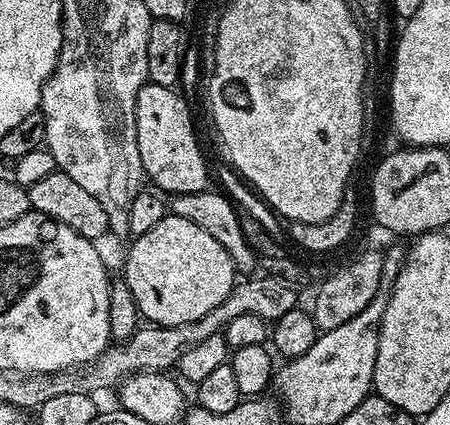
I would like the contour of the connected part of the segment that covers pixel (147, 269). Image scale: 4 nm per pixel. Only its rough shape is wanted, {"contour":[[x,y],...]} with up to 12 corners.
{"contour":[[169,213],[130,241],[121,279],[148,324],[197,321],[237,272]]}

